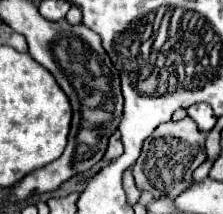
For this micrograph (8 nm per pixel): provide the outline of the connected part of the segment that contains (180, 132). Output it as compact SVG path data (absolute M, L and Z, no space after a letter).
M184 118L180 122L166 122L158 126L152 132L152 136L144 142L140 158L132 166L136 186L152 194L154 198L160 198L160 196L176 198L178 194L182 194L192 186L194 170L206 160L204 144L206 144L206 134L200 132L196 122L192 122L190 118Z

